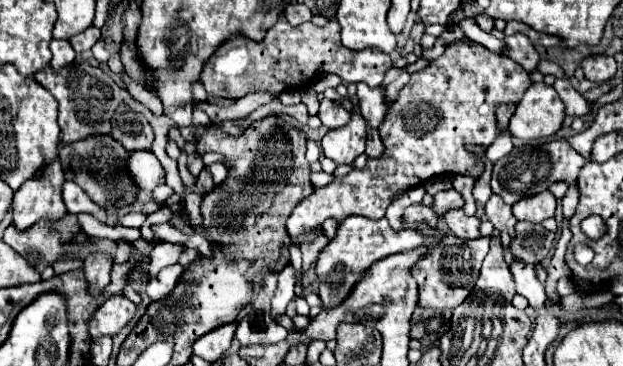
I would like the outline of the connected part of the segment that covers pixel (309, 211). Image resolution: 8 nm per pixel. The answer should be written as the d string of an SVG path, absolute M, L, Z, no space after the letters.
M454 41L440 59L434 59L426 69L416 71L396 103L388 107L379 127L380 137L386 145L384 157L368 159L364 169L354 169L346 177L334 179L304 197L286 219L288 235L296 237L314 227L322 227L328 217L334 217L338 223L350 215L380 219L398 191L422 185L442 173L478 177L484 171L484 163L476 153L470 153L466 145L492 145L502 133L496 119L496 107L518 103L530 83L522 65L510 57L498 55L472 41Z

